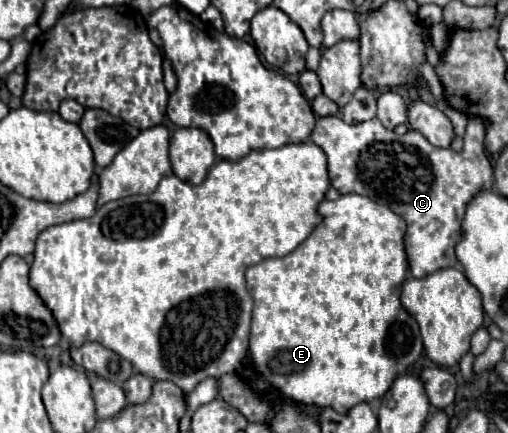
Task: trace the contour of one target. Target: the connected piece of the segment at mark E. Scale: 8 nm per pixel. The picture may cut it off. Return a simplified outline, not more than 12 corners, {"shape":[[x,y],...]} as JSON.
{"shape":[[318,204],[246,270],[250,356],[346,414],[422,352],[400,302],[406,222]]}

